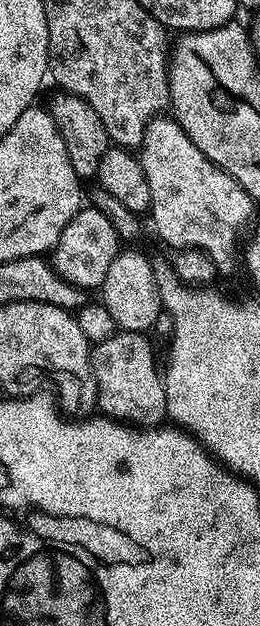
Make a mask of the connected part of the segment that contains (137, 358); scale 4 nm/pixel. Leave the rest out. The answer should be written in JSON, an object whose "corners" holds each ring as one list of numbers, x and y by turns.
{"corners":[[116,331,109,339,98,342,91,351,91,374,95,376,100,414,136,427,159,427,167,417,165,387,147,337,146,332]]}

